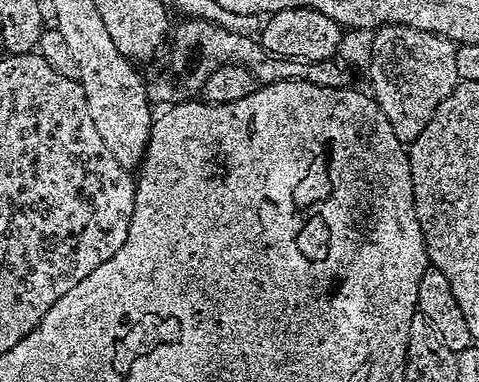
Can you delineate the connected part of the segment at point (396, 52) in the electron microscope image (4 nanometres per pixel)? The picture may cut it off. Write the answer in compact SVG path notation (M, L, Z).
M379 25L373 32L374 42L368 64L369 92L380 107L380 111L388 115L388 123L392 123L392 131L396 131L396 139L400 139L403 143L415 141L428 127L428 123L434 120L436 107L440 107L440 103L444 103L444 99L452 95L452 91L459 83L460 78L456 71L458 45L432 31L420 31L416 27L407 25Z

